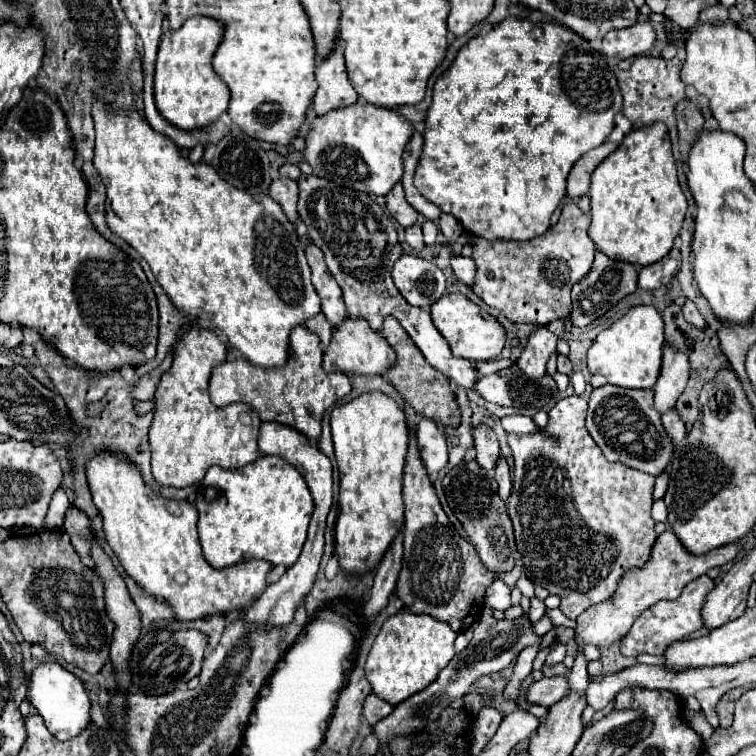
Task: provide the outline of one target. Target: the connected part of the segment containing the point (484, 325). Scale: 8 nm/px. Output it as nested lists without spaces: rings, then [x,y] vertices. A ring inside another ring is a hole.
[[[451,292],[441,296],[433,306],[431,306],[431,318],[435,328],[445,336],[445,340],[449,342],[449,346],[453,348],[455,356],[473,360],[473,362],[487,362],[493,360],[501,354],[501,350],[505,348],[505,328],[485,310],[481,310],[477,304],[473,304],[467,296],[459,294],[459,292]]]

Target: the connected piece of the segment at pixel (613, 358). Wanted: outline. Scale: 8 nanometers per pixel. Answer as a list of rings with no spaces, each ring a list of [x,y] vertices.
[[[635,306],[609,328],[599,332],[587,350],[587,370],[601,374],[609,384],[621,388],[653,388],[663,358],[663,318],[653,306]]]

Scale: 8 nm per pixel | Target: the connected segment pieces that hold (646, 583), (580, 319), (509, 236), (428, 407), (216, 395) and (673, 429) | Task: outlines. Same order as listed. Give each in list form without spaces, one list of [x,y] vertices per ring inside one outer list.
[[[665,530],[655,540],[649,562],[641,570],[633,570],[633,572],[625,574],[613,600],[595,604],[577,618],[577,636],[591,636],[593,646],[609,646],[609,644],[617,642],[621,636],[625,636],[629,632],[629,626],[633,626],[633,622],[641,616],[643,610],[647,610],[649,606],[653,606],[659,600],[671,600],[671,598],[675,600],[687,582],[705,574],[713,566],[723,566],[727,562],[733,562],[737,558],[737,554],[741,554],[743,548],[745,548],[745,542],[737,540],[733,544],[725,544],[723,548],[715,548],[703,556],[693,556],[685,550],[685,546],[679,542],[679,538],[671,530]]]
[[[597,250],[589,274],[585,274],[585,276],[573,286],[573,292],[571,292],[571,298],[573,298],[573,312],[571,312],[573,326],[583,328],[583,326],[595,322],[595,320],[601,318],[609,308],[613,308],[619,300],[623,300],[625,296],[633,294],[635,288],[637,288],[637,276],[639,276],[639,272],[637,272],[637,268],[635,268],[633,264],[611,260],[609,256],[605,256],[603,252]]]
[[[509,16],[493,30],[471,38],[459,50],[453,66],[435,82],[433,102],[431,102],[431,106],[427,110],[427,118],[425,118],[423,154],[421,154],[417,172],[415,172],[417,190],[429,202],[439,206],[441,212],[453,214],[461,222],[465,232],[469,232],[469,234],[475,234],[475,236],[481,236],[487,240],[531,240],[549,228],[551,214],[565,198],[565,180],[567,180],[569,170],[585,152],[601,146],[607,140],[607,136],[611,134],[611,130],[615,126],[613,118],[617,112],[621,112],[621,108],[623,108],[623,98],[621,98],[617,78],[611,72],[611,68],[607,66],[603,54],[593,50],[587,40],[573,34],[569,28],[565,28],[561,24],[535,24],[525,18]]]
[[[393,316],[385,318],[381,332],[389,340],[389,344],[395,348],[395,354],[397,354],[397,362],[393,364],[393,370],[389,370],[387,380],[397,388],[397,392],[405,398],[405,402],[411,404],[415,412],[423,414],[425,418],[433,418],[441,426],[453,426],[453,428],[459,426],[461,410],[457,406],[455,394],[449,388],[449,380],[445,378],[445,374],[441,374],[439,370],[435,370],[433,366],[425,362],[423,354],[417,350],[409,334],[403,330],[403,326]]]
[[[305,324],[297,326],[289,334],[289,358],[285,366],[265,372],[263,368],[253,366],[243,356],[227,360],[211,370],[209,394],[213,404],[227,406],[231,402],[245,402],[253,406],[261,420],[275,420],[279,424],[291,426],[305,434],[307,438],[317,440],[321,436],[321,418],[325,408],[333,406],[345,394],[351,392],[351,382],[347,374],[329,374],[321,366],[323,350],[317,334],[309,332]]]
[[[675,408],[673,410],[667,410],[665,412],[665,416],[661,416],[663,418],[663,426],[665,426],[665,430],[669,432],[669,436],[673,438],[673,444],[675,446],[681,446],[681,440],[685,438],[685,424],[681,422],[681,418],[675,414]]]

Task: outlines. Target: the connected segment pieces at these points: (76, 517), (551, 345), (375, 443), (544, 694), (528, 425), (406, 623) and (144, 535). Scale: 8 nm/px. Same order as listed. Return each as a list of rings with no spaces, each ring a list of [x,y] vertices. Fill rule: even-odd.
[[[77,508],[67,510],[67,518],[63,524],[63,530],[71,536],[71,542],[85,566],[93,568],[93,558],[89,558],[89,546],[93,544],[93,532],[91,532],[91,520]]]
[[[537,328],[527,346],[521,352],[521,358],[517,360],[517,366],[529,376],[529,378],[541,378],[545,374],[547,368],[547,360],[551,356],[551,352],[557,346],[557,336],[553,332],[549,332],[547,328]]]
[[[365,392],[333,408],[331,434],[339,468],[339,516],[335,550],[347,572],[373,570],[393,538],[403,528],[403,466],[407,452],[407,424],[399,404],[379,392]]]
[[[549,676],[541,678],[539,682],[533,682],[527,690],[527,702],[541,704],[541,706],[553,706],[569,694],[570,687],[567,680],[562,676]]]
[[[524,415],[504,416],[500,421],[507,433],[517,434],[517,436],[533,434],[538,430],[532,418]]]
[[[407,608],[399,610],[381,626],[365,662],[365,676],[371,682],[373,692],[395,706],[417,690],[423,690],[453,658],[455,638],[457,634],[449,624],[427,614],[413,614]]]
[[[103,452],[87,460],[87,484],[93,504],[103,516],[109,546],[123,568],[145,592],[167,600],[177,620],[197,620],[211,614],[231,614],[261,596],[267,588],[271,564],[267,560],[245,560],[227,568],[213,568],[201,552],[197,538],[197,508],[187,500],[161,498],[143,482],[139,466],[119,454]]]

